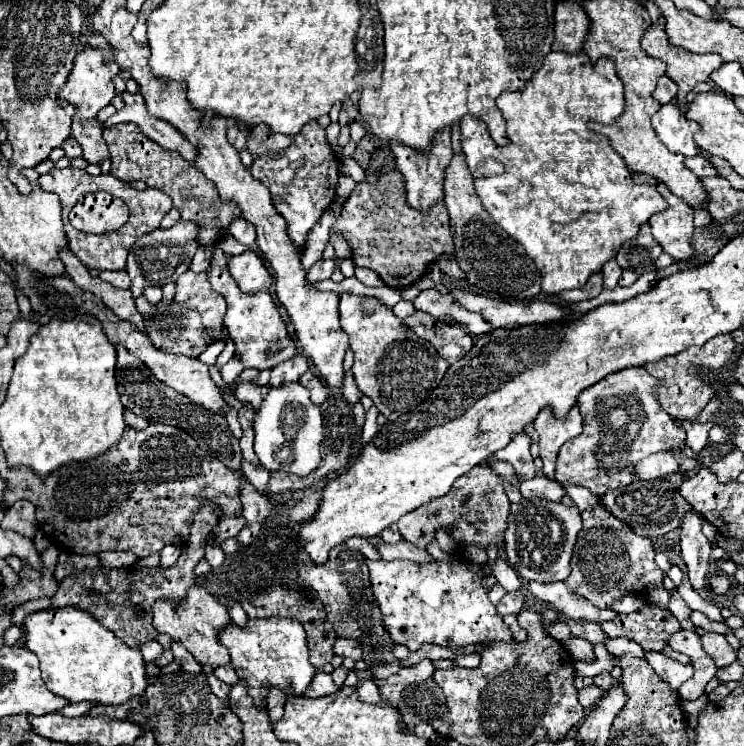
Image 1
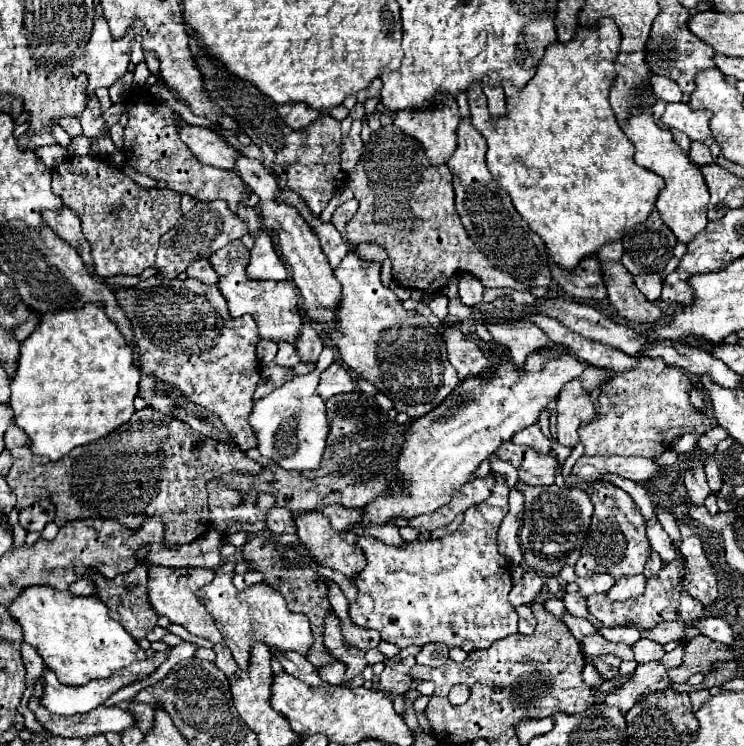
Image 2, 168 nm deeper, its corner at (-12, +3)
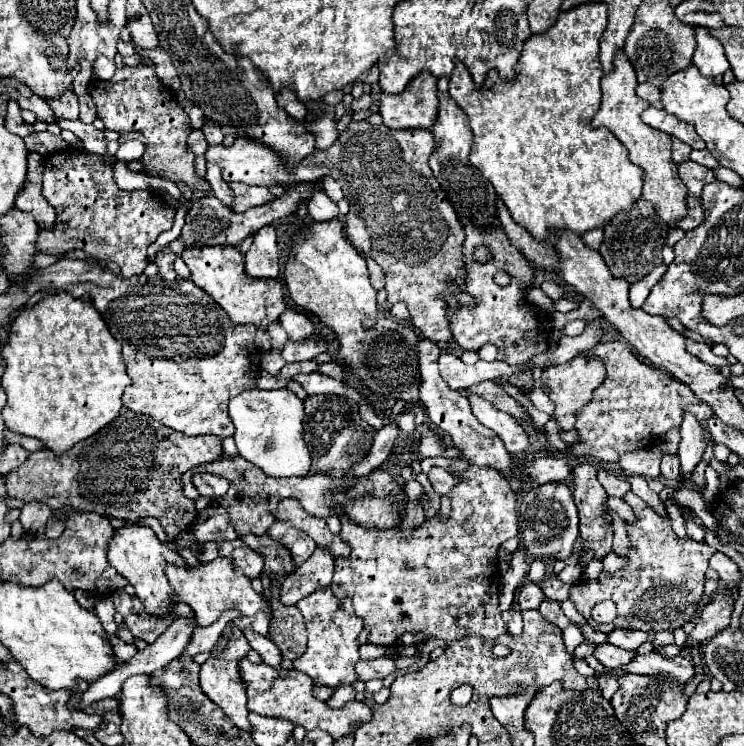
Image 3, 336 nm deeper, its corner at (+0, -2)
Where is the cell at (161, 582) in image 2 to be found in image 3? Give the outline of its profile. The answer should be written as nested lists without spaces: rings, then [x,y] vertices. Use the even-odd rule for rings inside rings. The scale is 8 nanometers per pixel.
[[[124,522],[122,528],[114,530],[114,536],[112,536],[110,548],[108,548],[108,562],[112,568],[116,568],[118,574],[122,574],[136,588],[136,596],[140,596],[140,600],[144,602],[148,612],[166,614],[172,608],[168,598],[174,594],[172,594],[172,588],[168,586],[168,580],[164,574],[164,564],[172,562],[178,566],[186,566],[186,562],[180,558],[180,554],[176,550],[158,542],[152,528]]]

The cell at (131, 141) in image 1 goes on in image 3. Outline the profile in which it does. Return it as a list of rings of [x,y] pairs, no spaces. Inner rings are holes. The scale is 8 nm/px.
[[[144,62],[138,66],[122,66],[110,80],[92,80],[88,86],[90,96],[96,102],[98,118],[106,124],[108,130],[118,130],[120,134],[140,132],[150,146],[142,156],[144,172],[152,176],[162,176],[172,182],[186,182],[192,190],[202,190],[208,194],[210,184],[198,178],[194,170],[194,154],[188,152],[186,140],[192,132],[190,118],[182,106],[174,100],[174,92],[162,84],[156,70]]]

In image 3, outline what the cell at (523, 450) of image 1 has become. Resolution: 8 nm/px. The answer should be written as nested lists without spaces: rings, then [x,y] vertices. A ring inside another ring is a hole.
[[[466,392],[466,398],[470,400],[472,414],[478,418],[478,422],[484,424],[486,428],[494,430],[500,436],[500,440],[504,442],[504,446],[506,446],[506,450],[510,454],[518,456],[518,454],[522,454],[526,450],[528,434],[526,434],[526,430],[512,416],[508,416],[506,412],[496,410],[494,404],[486,402],[478,394]]]

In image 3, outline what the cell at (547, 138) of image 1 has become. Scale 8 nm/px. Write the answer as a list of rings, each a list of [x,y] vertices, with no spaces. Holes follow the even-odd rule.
[[[604,2],[580,4],[580,6],[572,8],[572,10],[560,12],[558,18],[556,18],[556,24],[552,26],[552,30],[542,32],[542,34],[532,34],[524,42],[520,60],[516,64],[516,80],[502,80],[496,70],[490,70],[490,74],[486,74],[486,80],[484,80],[482,88],[476,88],[468,68],[462,62],[458,62],[458,60],[456,60],[456,66],[454,66],[452,76],[450,76],[450,90],[448,92],[458,102],[458,106],[468,114],[470,128],[474,132],[474,144],[472,144],[472,150],[470,150],[470,162],[482,172],[482,176],[486,180],[492,182],[492,186],[496,188],[498,196],[504,200],[506,208],[510,210],[512,218],[516,222],[520,222],[536,240],[544,240],[548,244],[556,242],[556,236],[550,230],[566,228],[566,230],[576,232],[578,236],[582,236],[584,232],[588,232],[592,228],[604,228],[604,222],[608,222],[608,218],[612,218],[612,214],[618,214],[620,210],[628,210],[628,206],[632,206],[632,202],[636,202],[636,198],[640,198],[640,194],[642,194],[642,182],[644,182],[642,180],[642,170],[640,170],[640,166],[636,166],[636,164],[632,164],[628,160],[624,144],[618,142],[618,138],[610,130],[606,130],[606,128],[592,128],[590,126],[590,120],[598,112],[598,106],[600,106],[602,64],[600,64],[600,58],[598,58],[598,42],[600,42],[600,36],[602,36],[604,28],[606,28],[606,22],[608,20],[606,20],[606,4]]]

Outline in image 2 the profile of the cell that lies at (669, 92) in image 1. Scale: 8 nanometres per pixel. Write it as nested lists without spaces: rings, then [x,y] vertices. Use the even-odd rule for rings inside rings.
[[[652,77],[652,89],[664,101],[680,101],[682,99],[680,87],[676,85],[676,81],[672,81],[668,77]]]

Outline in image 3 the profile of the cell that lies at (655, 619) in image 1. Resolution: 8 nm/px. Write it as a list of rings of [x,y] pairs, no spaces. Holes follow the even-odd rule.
[[[632,490],[622,500],[632,508],[636,516],[634,524],[626,524],[630,540],[626,554],[628,564],[612,574],[602,572],[596,580],[582,576],[570,588],[570,600],[576,604],[576,610],[586,618],[586,622],[606,634],[614,628],[642,632],[682,628],[698,610],[698,602],[704,596],[704,574],[708,570],[708,560],[718,550],[706,542],[692,540],[690,536],[676,536],[670,518],[654,512],[654,508],[642,502]],[[602,600],[612,600],[618,608],[618,616],[610,624],[596,624],[590,618],[590,610]]]

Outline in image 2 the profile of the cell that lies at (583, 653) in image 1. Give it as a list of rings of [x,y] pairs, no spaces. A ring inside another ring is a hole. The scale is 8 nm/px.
[[[568,613],[568,617],[564,617],[564,623],[568,625],[568,629],[576,637],[576,641],[582,641],[586,635],[594,635],[596,633],[596,627],[588,619],[572,617],[570,613]]]

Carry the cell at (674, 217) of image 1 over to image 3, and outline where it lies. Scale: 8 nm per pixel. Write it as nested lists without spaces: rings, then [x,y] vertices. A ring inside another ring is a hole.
[[[624,50],[616,52],[614,60],[614,70],[602,78],[602,104],[598,114],[594,116],[596,126],[606,126],[626,148],[628,148],[628,158],[632,164],[638,164],[644,170],[644,192],[642,198],[652,202],[656,206],[656,212],[664,222],[674,226],[686,212],[688,206],[684,202],[684,182],[680,182],[680,176],[676,174],[676,164],[670,158],[670,136],[644,124],[640,114],[644,108],[648,108],[648,102],[636,96],[636,72],[634,66],[630,64],[628,56]]]

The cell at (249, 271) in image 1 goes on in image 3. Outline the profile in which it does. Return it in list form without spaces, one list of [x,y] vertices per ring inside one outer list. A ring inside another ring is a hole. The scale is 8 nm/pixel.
[[[264,226],[254,234],[254,242],[250,250],[244,254],[246,258],[246,272],[254,278],[276,278],[278,268],[278,242],[274,226]]]

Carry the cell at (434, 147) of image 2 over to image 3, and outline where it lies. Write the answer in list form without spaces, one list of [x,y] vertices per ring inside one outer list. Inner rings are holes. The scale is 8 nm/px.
[[[420,72],[402,94],[380,94],[380,116],[392,130],[430,130],[438,116],[436,76]]]

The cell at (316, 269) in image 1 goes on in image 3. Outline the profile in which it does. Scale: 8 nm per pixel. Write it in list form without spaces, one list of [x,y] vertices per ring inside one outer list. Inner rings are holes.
[[[230,182],[230,188],[234,192],[234,200],[230,204],[232,212],[244,212],[252,206],[262,206],[264,202],[272,202],[274,198],[266,186],[248,186],[248,184]]]

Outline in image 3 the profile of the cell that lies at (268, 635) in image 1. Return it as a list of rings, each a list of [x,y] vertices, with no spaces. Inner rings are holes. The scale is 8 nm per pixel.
[[[216,558],[216,560],[212,560],[208,564],[200,564],[200,566],[174,566],[174,564],[168,564],[166,566],[166,578],[168,578],[174,594],[194,610],[196,620],[198,620],[200,626],[212,624],[216,618],[220,618],[220,614],[224,610],[230,610],[230,608],[236,608],[244,616],[256,614],[260,610],[266,612],[266,614],[272,614],[272,610],[268,608],[268,602],[264,600],[264,596],[256,594],[252,590],[250,578],[244,576],[242,572],[238,572],[228,558]]]

